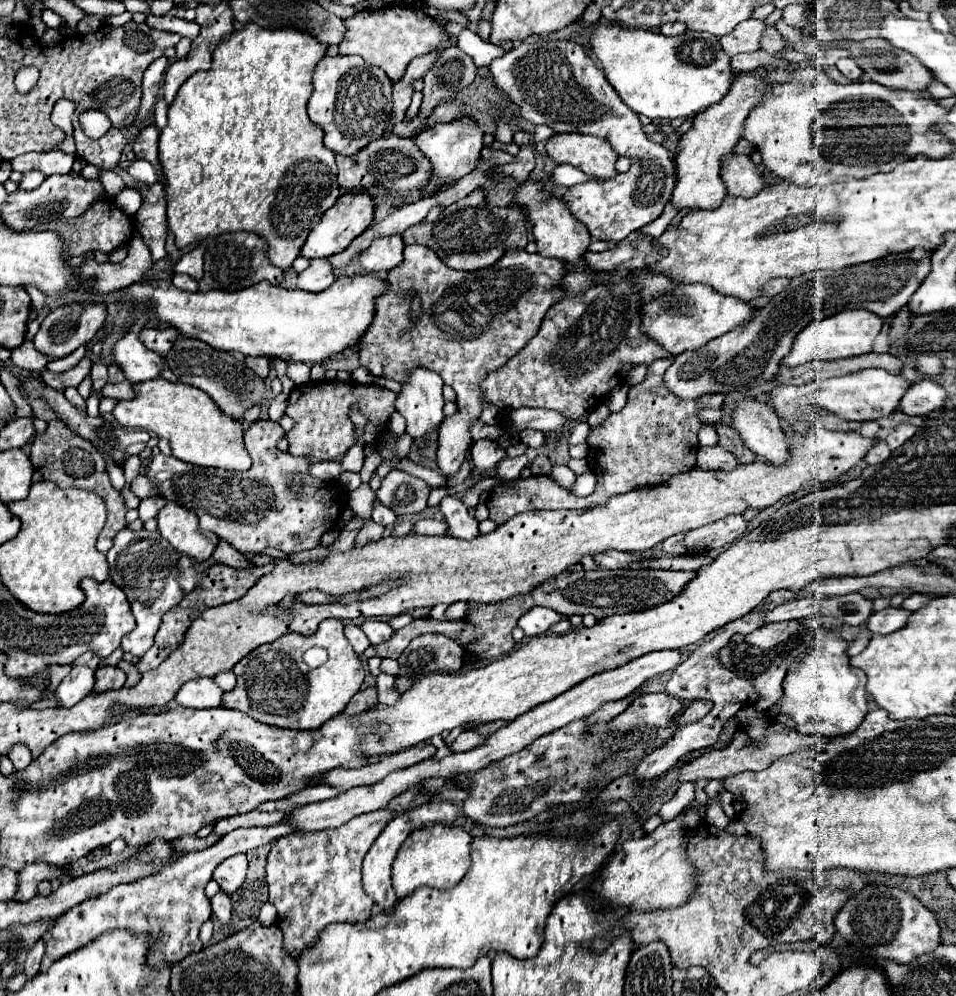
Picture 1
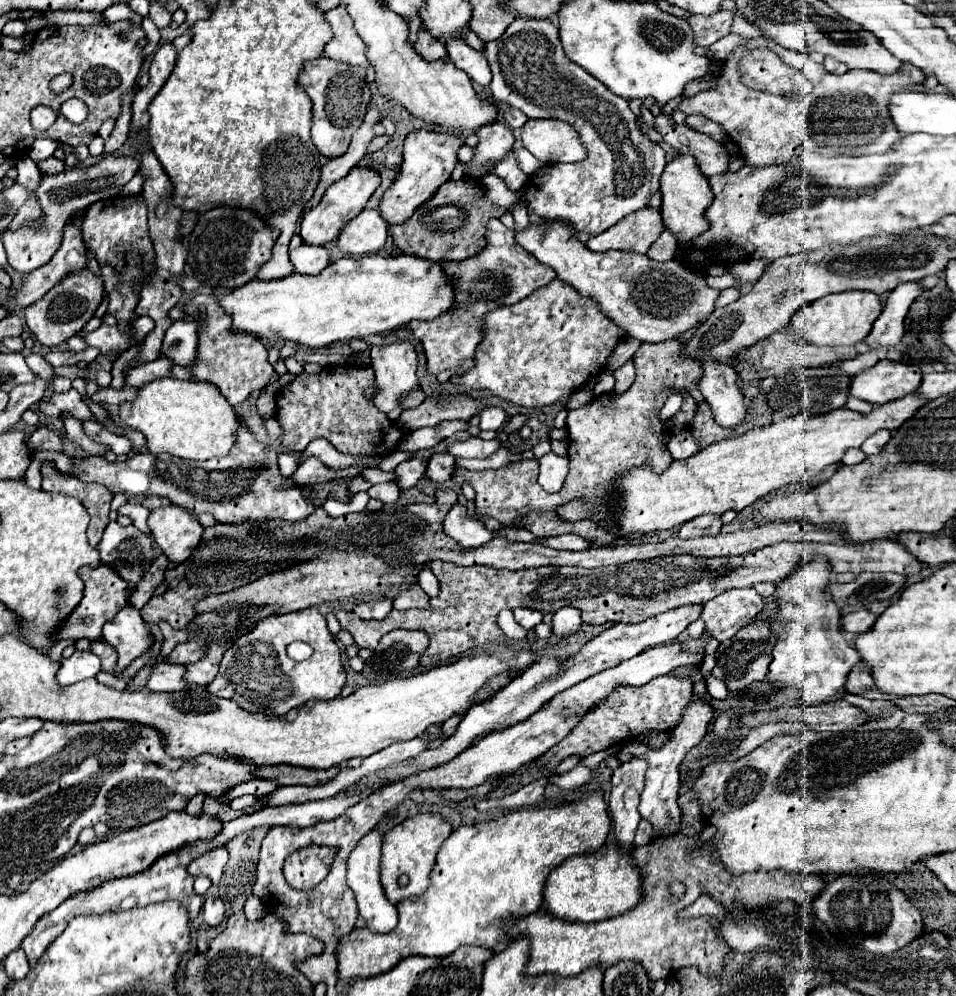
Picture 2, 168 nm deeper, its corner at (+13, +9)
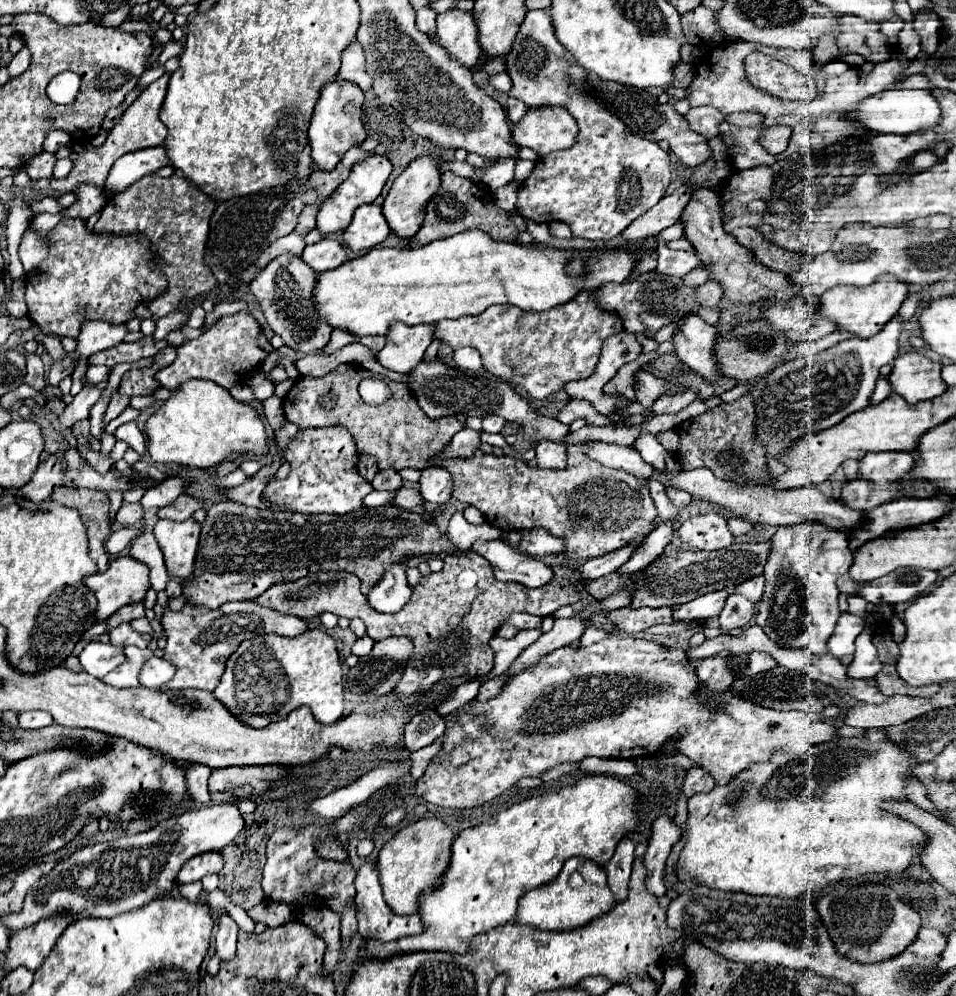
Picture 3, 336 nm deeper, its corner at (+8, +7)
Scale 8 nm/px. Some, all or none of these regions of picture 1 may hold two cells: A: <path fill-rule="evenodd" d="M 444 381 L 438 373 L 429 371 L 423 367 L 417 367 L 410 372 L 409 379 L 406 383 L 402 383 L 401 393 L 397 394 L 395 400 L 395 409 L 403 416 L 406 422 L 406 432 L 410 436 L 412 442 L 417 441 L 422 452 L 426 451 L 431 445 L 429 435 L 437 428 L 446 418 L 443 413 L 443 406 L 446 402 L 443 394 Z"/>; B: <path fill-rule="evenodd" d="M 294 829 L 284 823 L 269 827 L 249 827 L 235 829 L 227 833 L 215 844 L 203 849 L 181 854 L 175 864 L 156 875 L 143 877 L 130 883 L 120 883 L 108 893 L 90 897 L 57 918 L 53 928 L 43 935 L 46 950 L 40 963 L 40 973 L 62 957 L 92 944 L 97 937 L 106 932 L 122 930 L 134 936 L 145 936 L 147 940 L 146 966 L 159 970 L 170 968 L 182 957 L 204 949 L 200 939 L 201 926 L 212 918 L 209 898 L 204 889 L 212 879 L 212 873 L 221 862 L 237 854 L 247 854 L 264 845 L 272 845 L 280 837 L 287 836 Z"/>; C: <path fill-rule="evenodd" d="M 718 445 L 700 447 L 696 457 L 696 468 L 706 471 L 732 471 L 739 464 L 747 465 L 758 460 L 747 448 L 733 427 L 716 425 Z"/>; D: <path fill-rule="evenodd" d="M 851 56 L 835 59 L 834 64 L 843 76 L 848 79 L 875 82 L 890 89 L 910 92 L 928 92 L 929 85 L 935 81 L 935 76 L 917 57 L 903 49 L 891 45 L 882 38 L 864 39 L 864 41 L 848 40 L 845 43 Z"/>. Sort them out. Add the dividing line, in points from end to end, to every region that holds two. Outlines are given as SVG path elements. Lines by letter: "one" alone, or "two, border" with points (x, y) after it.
A: one
B: one
C: two, border (718, 445), (726, 448), (740, 463)
D: two, border (849, 57), (860, 66), (865, 78)

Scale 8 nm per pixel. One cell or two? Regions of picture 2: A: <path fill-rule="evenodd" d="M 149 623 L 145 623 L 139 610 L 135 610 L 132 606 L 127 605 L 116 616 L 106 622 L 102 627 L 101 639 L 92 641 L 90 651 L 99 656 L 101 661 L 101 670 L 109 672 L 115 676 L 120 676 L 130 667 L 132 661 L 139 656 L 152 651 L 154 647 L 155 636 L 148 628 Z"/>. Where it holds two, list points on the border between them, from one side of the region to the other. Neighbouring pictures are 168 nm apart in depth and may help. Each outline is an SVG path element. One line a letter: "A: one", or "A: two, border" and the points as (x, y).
A: two, border (100, 639), (107, 641), (117, 652), (113, 673)

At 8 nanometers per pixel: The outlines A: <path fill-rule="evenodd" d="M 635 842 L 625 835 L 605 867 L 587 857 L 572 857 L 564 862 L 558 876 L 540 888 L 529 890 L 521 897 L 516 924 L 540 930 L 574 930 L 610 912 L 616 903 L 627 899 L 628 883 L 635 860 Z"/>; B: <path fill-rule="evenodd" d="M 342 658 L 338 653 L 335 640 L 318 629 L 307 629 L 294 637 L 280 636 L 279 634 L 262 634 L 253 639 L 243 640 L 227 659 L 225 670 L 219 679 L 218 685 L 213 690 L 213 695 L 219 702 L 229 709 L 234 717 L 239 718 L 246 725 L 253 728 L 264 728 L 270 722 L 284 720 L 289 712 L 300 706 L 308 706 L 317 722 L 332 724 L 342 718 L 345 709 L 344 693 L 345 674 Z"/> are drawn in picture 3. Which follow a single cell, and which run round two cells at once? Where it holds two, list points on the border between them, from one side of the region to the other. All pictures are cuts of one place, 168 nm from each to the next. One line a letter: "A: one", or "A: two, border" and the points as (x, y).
A: two, border (605, 867), (604, 871), (608, 886), (616, 902)
B: one

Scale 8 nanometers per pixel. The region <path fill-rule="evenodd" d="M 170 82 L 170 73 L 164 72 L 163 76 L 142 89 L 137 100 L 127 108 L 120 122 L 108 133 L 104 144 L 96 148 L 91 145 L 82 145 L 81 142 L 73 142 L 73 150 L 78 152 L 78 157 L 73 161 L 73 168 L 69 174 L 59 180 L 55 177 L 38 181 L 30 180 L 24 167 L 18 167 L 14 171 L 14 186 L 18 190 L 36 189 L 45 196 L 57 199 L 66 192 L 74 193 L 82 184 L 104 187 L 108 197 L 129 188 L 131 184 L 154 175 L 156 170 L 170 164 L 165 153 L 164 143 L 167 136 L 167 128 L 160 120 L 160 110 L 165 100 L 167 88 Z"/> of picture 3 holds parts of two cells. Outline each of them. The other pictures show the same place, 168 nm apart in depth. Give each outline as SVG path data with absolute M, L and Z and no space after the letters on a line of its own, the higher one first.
M164 72L163 76L142 89L141 94L136 98L137 100L125 110L123 118L108 133L109 136L107 136L104 144L99 146L99 148L91 145L82 145L81 142L73 142L71 146L73 150L78 152L78 157L73 161L73 168L67 176L59 180L51 177L51 179L34 181L30 180L24 167L18 167L13 175L14 186L19 191L24 188L36 189L39 193L55 199L61 197L66 192L74 193L76 188L82 184L104 187L107 173L113 166L113 163L121 158L121 156L128 154L128 152L133 153L136 150L164 145L168 131L165 124L160 120L160 110L165 100L169 82L170 73Z
M156 146L128 152L124 154L109 170L104 183L104 190L108 197L129 188L131 184L144 178L144 176L154 175L156 170L170 164L165 153L165 147Z

